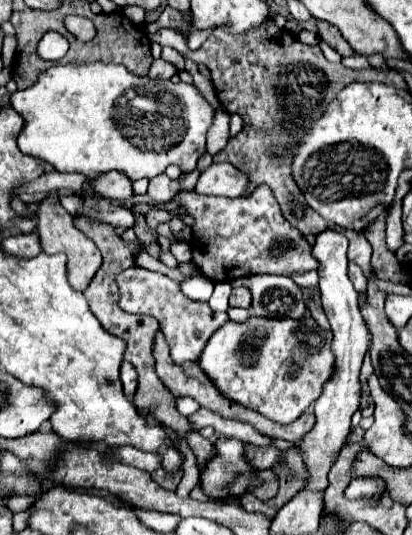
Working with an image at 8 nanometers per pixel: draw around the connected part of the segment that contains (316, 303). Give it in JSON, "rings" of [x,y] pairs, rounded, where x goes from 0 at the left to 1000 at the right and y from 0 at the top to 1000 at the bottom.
{"rings":[[[769,548],[750,559],[745,578],[750,578],[750,585],[760,589],[760,596],[774,604],[774,611],[799,615],[799,600],[794,600],[794,593],[789,593],[789,585],[784,585],[784,574],[779,574],[779,555],[774,555]]]}

